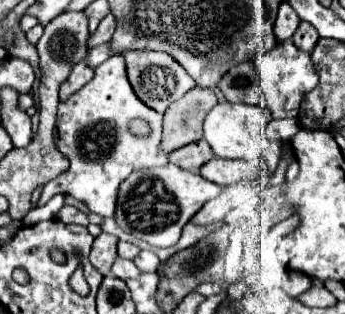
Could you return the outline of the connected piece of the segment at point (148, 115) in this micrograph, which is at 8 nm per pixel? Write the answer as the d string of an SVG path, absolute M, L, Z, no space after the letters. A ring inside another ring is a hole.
M113 55L101 63L95 69L95 77L85 87L73 93L67 101L59 101L57 117L55 143L57 149L69 157L71 167L43 187L39 205L45 205L53 195L61 193L83 201L93 213L101 217L113 217L119 183L135 169L167 163L167 155L159 149L163 115L149 109L133 93L121 55ZM135 117L141 117L151 125L149 137L135 137L129 131L127 123Z

